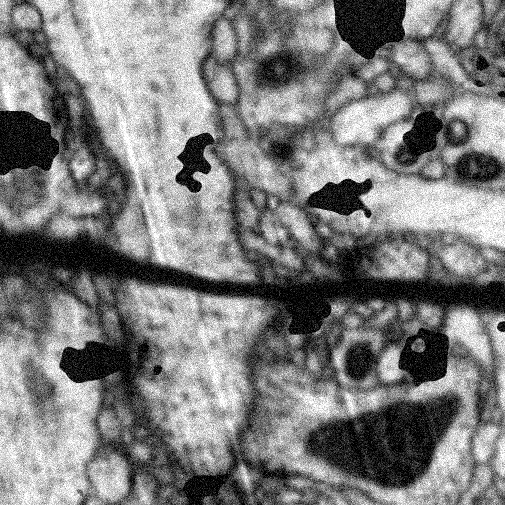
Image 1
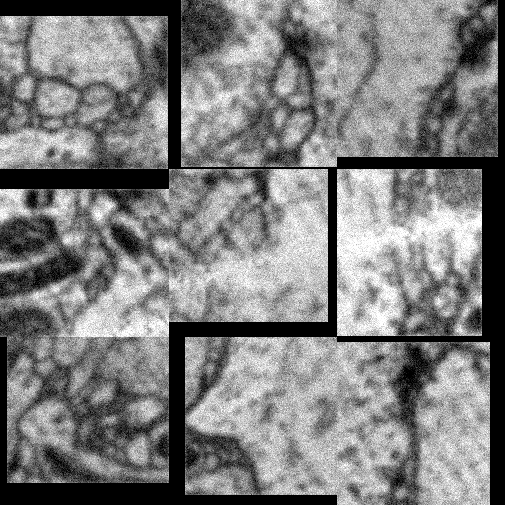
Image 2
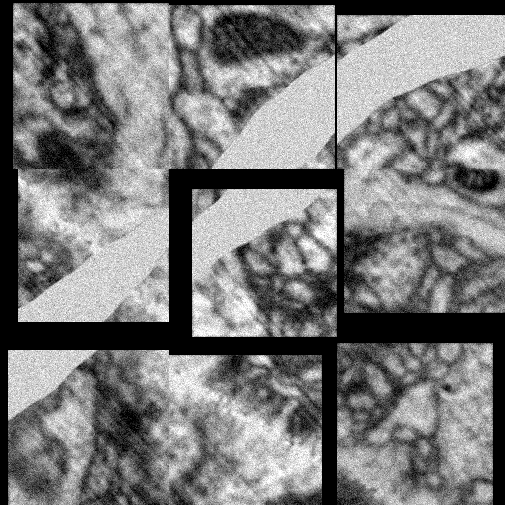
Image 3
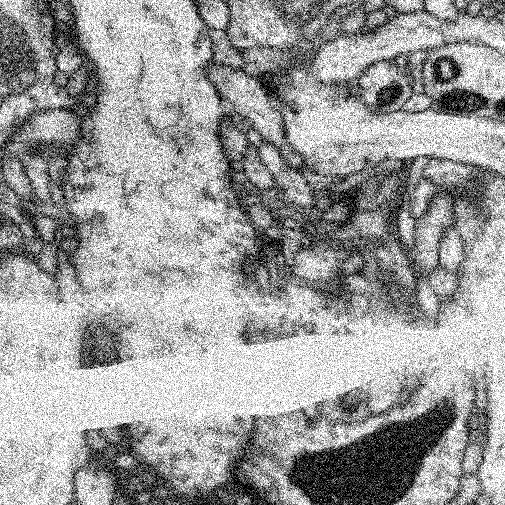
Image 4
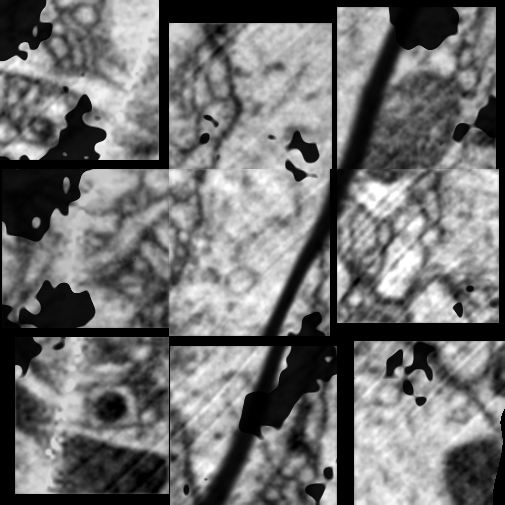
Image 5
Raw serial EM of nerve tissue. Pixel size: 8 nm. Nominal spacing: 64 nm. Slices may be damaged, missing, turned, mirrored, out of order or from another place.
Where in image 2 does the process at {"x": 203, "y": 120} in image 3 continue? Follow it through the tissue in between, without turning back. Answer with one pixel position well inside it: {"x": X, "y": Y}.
{"x": 226, "y": 195}

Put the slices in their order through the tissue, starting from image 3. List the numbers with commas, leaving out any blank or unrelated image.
3, 1, 4, 5, 2

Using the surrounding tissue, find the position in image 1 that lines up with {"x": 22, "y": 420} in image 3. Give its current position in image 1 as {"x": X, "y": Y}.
{"x": 25, "y": 359}

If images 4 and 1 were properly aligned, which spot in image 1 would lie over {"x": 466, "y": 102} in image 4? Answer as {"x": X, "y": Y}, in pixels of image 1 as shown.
{"x": 485, "y": 168}

